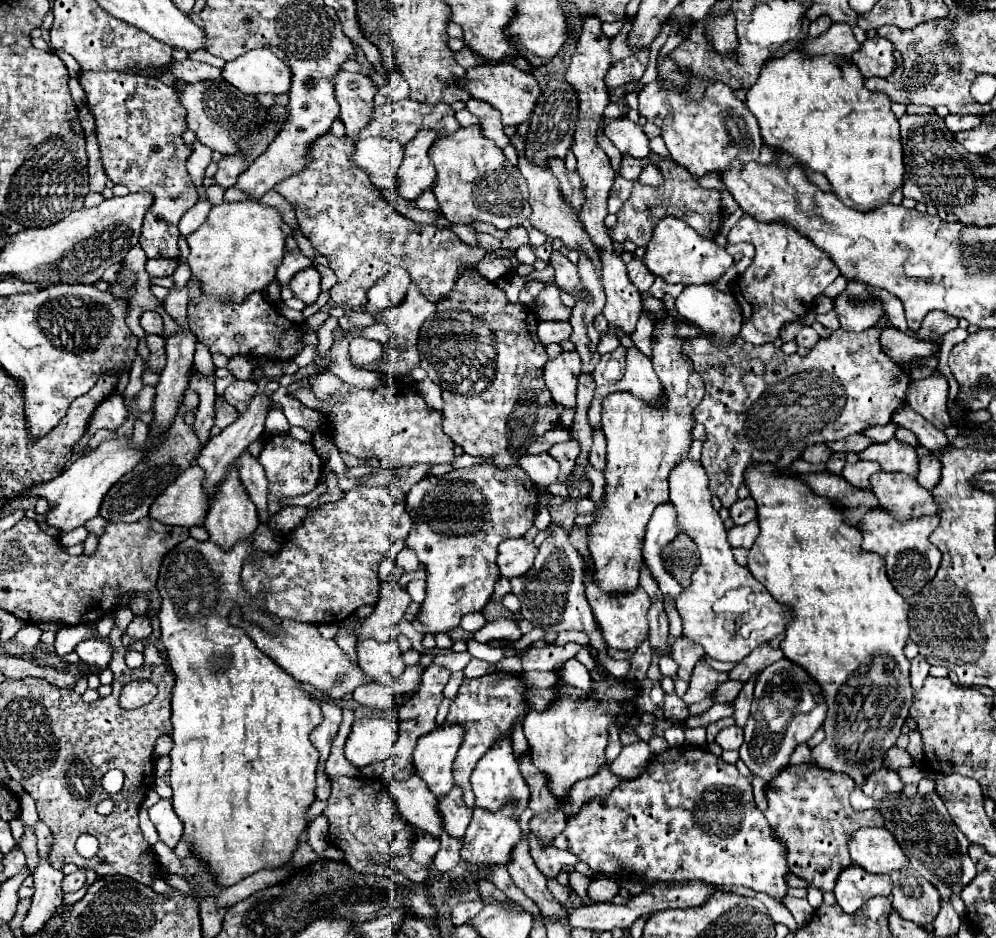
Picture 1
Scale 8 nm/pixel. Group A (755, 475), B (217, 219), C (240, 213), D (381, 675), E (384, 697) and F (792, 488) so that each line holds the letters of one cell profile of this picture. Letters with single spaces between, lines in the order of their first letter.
A F
B C
D
E

